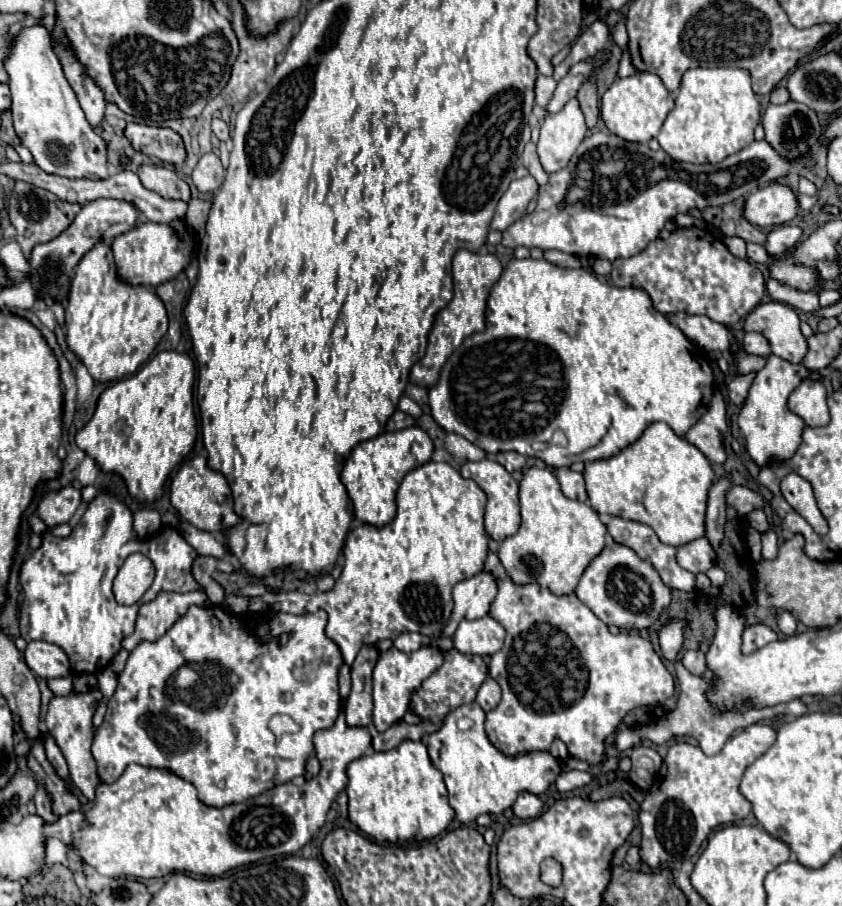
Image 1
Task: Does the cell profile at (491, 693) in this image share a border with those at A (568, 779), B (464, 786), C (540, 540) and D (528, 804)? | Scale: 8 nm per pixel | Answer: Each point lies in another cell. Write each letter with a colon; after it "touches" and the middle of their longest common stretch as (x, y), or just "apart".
A: apart
B: touches (481, 707)
C: apart
D: apart

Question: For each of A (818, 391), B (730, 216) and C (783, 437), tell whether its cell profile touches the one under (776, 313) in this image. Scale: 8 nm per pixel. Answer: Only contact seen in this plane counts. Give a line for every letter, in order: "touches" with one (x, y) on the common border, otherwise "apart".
A: apart
B: apart
C: touches (785, 359)

